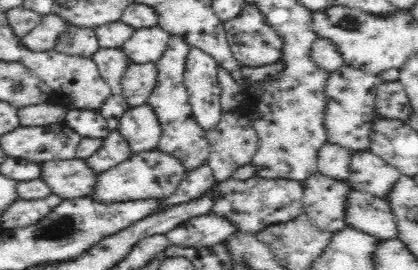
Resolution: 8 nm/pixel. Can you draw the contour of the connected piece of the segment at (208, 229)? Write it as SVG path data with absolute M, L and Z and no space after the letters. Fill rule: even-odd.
M210 212L184 221L165 235L172 245L206 248L224 243L236 231L230 221Z

